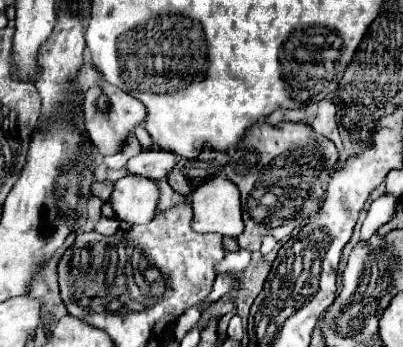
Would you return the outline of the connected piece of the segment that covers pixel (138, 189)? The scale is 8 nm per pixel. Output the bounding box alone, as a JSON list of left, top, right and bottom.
[110,175,158,225]

